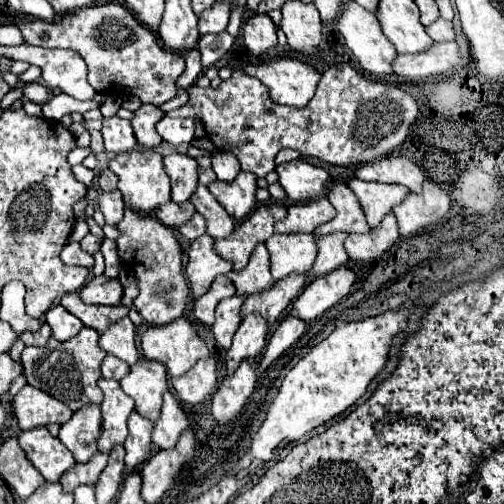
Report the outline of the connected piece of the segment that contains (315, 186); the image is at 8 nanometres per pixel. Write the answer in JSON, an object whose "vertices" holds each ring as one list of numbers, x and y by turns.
{"vertices":[[295,159,277,165,279,183,285,189,287,197,295,203,319,199,325,191,325,183,329,179,327,171,307,163,305,159]]}

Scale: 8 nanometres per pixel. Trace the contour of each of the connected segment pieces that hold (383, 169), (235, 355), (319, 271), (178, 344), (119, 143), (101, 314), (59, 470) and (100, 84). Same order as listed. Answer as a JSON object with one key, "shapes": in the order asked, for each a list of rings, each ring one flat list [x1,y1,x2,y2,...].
{"shapes":[[[389,155,389,157,381,157,379,161,365,163,357,169,355,175,363,181,401,183,413,193,421,191,421,183,425,179,423,171,411,159,401,155]],[[259,313,245,315,233,337,233,345,229,347,225,357,227,373,233,373,243,359,259,355,267,343,267,333,269,333,269,325,265,317,261,317]],[[329,233,325,237,321,235,315,235,315,241,317,241,317,259,313,263,313,275,325,275,341,265,347,265,349,257,345,253,345,247,343,247,343,241,345,241,347,233]],[[179,317,163,327,149,325,141,337,141,349,147,359,163,363,171,377,187,373,209,353,205,341,185,317]],[[117,115,111,119,103,119,101,135,105,141,105,149,109,153,123,153,123,151,131,151,137,147,131,123]],[[69,293,65,297,61,297,61,305,73,313,75,317,79,317,83,321,85,327,91,327,99,333,103,333,111,323,123,319,129,311,123,305,117,307,105,307,105,305,87,305,79,299,79,293]],[[39,425,37,429,23,431,19,435,19,443,27,459,39,469,47,483,59,481,59,477,75,465,71,451,43,425]],[[95,3,89,9,77,9,77,13,67,13,65,17,59,17,55,21,45,23,35,19,35,21,19,21,17,25,25,37,25,43,29,45,63,47,63,49,77,51,87,63,87,69,89,69,87,81,97,93,123,95,125,91,127,95,137,95,143,103,153,103,153,105,161,105,177,95,177,77,185,69,183,55,171,55,169,51,165,51,157,35,153,35,153,31,143,27,133,17,133,13,129,13,129,9,121,3,105,3,105,5]]]}

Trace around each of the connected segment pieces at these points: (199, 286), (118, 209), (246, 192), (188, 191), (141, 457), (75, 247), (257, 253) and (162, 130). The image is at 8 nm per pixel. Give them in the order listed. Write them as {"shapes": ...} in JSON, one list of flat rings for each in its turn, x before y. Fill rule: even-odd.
{"shapes":[[[201,235,189,247,189,263,185,267,185,277,189,281,193,297,205,293,217,275,233,269,229,261,215,253,213,245,215,245,213,237]],[[113,189,109,193,101,193,99,195,99,209,103,211,105,221,109,225,117,225,121,221,121,217,123,217,123,209,125,209,121,191,119,189]],[[241,171,233,181,213,181,209,183,209,191,213,197,225,207,225,211,243,221,257,205,255,191,257,191,257,177,253,173]],[[173,153,163,157,163,161,171,177,171,199,175,203,185,203,197,189,197,159,183,153]],[[135,411,133,415,129,415,127,427,129,427,129,437,123,443,125,465,129,471,135,471,139,467,139,463,143,463,151,453,153,423]],[[73,239,61,251,61,261,65,261,67,265,81,265,81,267,87,267,87,269,93,267,93,257,89,253,85,253,81,249,81,245]],[[265,243,257,245,249,263,241,271,229,271,227,277,233,281,237,295,253,295,273,285,273,277,269,273,269,253]],[[163,117,157,123,157,133,163,137,163,141,179,145,179,143,189,143,193,139,195,131,195,121,191,119,173,119,173,117]]]}

